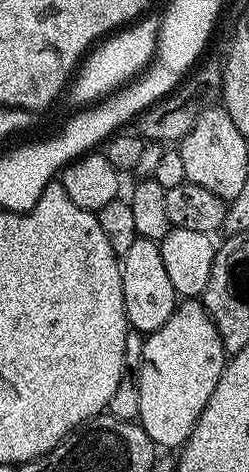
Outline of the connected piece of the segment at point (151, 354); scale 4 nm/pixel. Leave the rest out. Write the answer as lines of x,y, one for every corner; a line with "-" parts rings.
182,302
171,313
167,325
148,332
143,345
141,370
136,376
139,385
139,413
137,419
141,428
151,437
158,448
180,448
189,439
193,426
199,421
205,406
211,401
211,393
215,393
215,385
219,385
219,377
227,362
227,352
219,337
219,329
215,329
213,318
206,311
204,302

